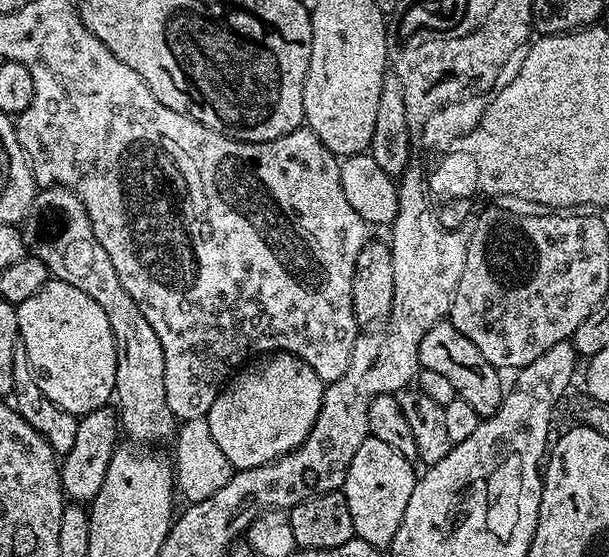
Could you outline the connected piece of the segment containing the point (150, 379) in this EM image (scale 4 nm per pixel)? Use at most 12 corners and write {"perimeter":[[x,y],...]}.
{"perimeter":[[37,191],[25,249],[90,294],[116,343],[118,424],[140,446],[178,431],[154,326],[118,282],[90,214]]}

